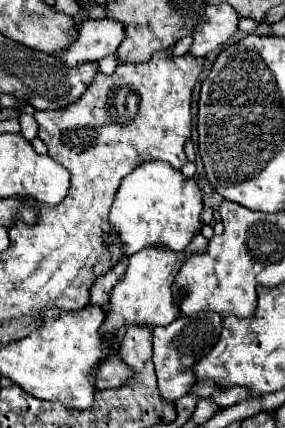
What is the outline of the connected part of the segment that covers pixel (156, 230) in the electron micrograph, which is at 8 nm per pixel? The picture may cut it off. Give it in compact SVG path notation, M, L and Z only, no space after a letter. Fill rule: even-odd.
M156 160L144 162L122 180L110 210L110 226L112 232L120 238L126 258L148 246L182 252L194 234L202 230L200 214L202 192L198 184L194 180L188 180L180 170L174 170L168 162Z

